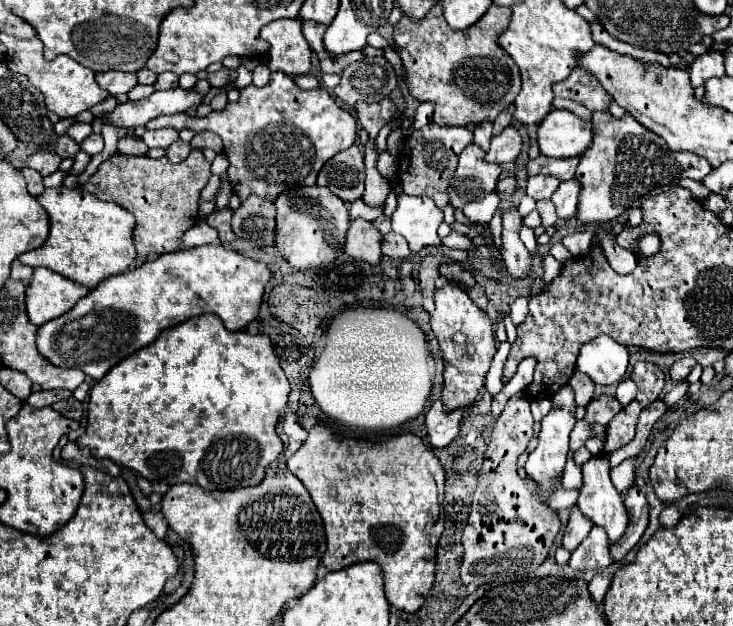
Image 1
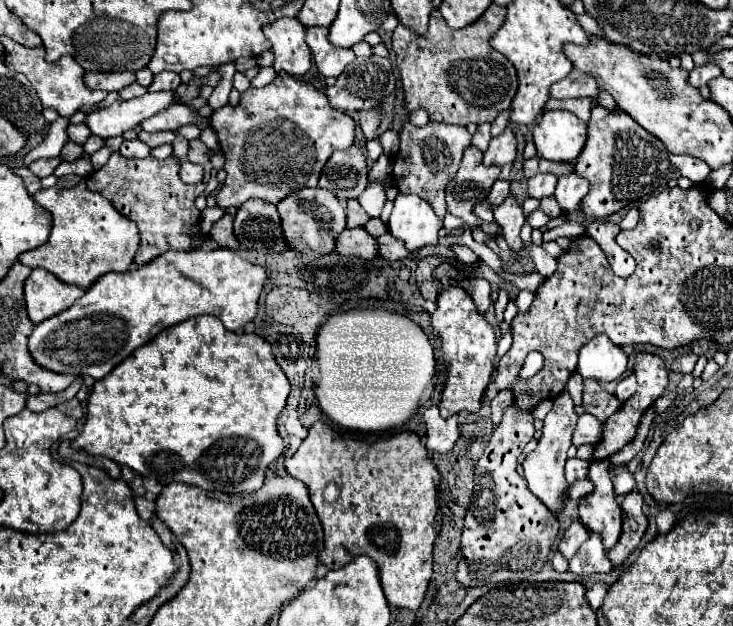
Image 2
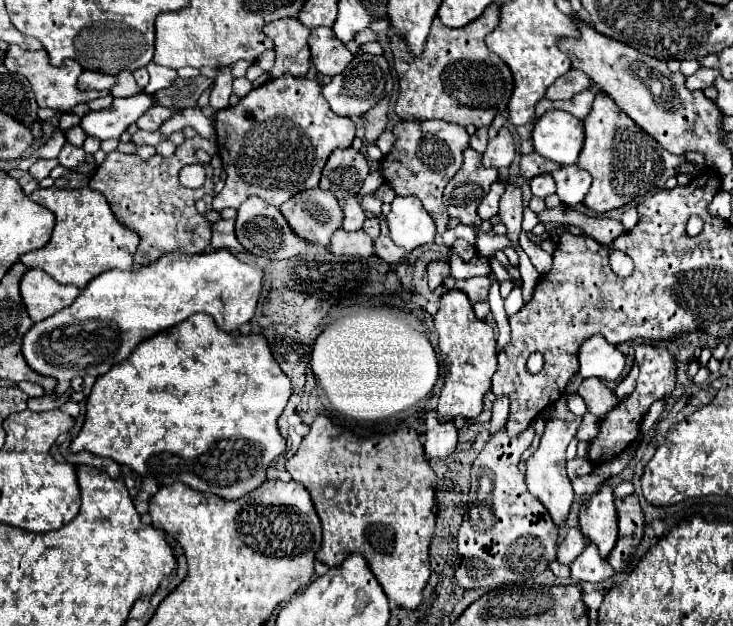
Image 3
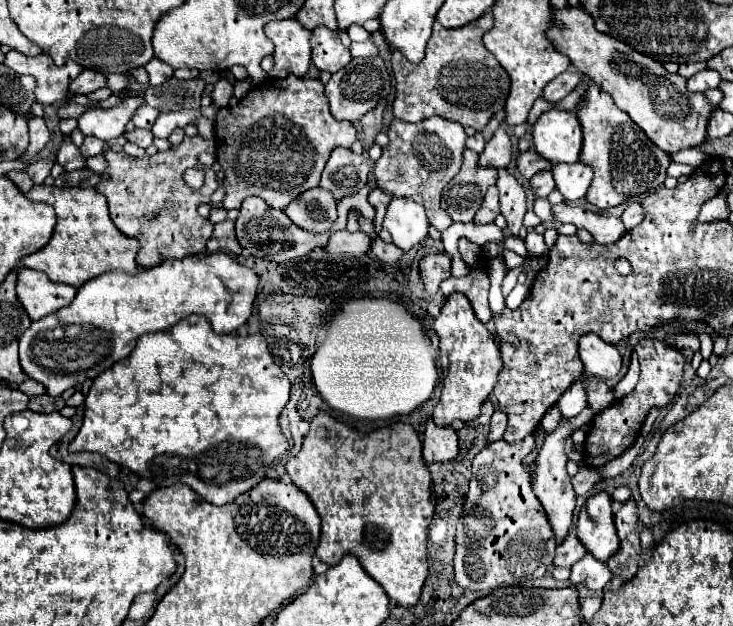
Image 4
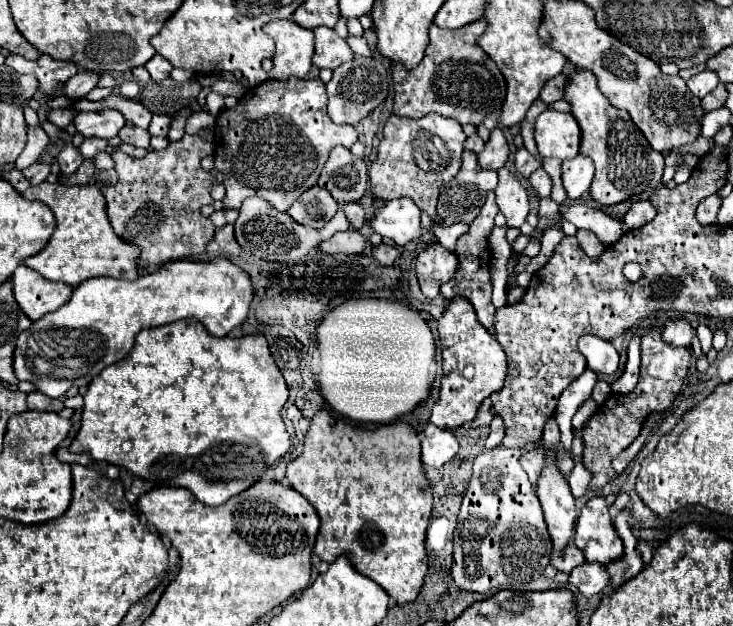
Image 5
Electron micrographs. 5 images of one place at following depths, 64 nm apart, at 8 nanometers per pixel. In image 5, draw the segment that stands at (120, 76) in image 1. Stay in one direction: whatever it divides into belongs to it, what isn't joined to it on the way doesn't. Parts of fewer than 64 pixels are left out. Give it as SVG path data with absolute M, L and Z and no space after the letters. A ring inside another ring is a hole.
M78 72L76 76L72 76L64 84L62 92L64 92L66 98L72 98L72 100L84 98L92 88L96 88L96 82L98 82L98 74L94 74L94 72Z

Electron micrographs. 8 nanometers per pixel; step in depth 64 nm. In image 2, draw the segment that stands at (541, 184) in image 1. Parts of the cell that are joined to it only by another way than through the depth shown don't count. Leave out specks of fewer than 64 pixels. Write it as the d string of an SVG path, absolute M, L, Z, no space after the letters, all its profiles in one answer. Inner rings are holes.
M536 174L534 178L528 180L528 194L532 198L544 198L552 196L556 188L556 176L554 174Z

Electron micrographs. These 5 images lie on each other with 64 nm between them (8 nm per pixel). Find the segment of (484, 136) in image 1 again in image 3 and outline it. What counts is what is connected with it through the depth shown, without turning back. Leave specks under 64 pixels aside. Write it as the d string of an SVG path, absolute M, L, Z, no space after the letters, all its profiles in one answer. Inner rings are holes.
M478 128L476 134L470 138L470 148L474 148L476 152L484 152L488 144L488 128Z

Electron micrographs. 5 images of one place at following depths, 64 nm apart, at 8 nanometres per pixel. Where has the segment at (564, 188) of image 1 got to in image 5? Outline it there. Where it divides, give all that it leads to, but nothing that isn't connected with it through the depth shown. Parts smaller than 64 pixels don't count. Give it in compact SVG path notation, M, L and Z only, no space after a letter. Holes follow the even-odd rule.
M578 154L576 158L562 162L562 182L570 200L582 198L590 190L592 176L594 164L584 154Z

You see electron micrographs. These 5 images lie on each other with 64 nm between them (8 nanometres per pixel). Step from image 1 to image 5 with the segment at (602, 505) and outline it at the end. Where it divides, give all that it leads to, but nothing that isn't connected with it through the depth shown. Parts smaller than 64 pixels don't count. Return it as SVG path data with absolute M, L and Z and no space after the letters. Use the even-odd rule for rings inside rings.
M602 496L590 498L582 508L576 524L574 546L584 552L586 562L610 564L620 560L624 554L624 544L614 530L608 506Z

